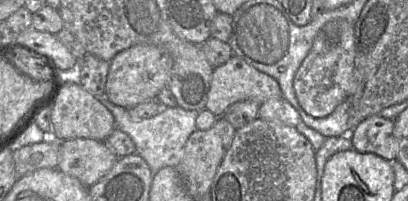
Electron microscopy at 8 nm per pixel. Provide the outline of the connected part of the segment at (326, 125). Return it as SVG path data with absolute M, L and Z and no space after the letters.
M347 98L340 105L337 106L335 111L325 119L312 119L296 107L301 120L310 128L322 134L325 138L339 137L349 134L358 124L356 120L349 116L351 108L351 98Z

